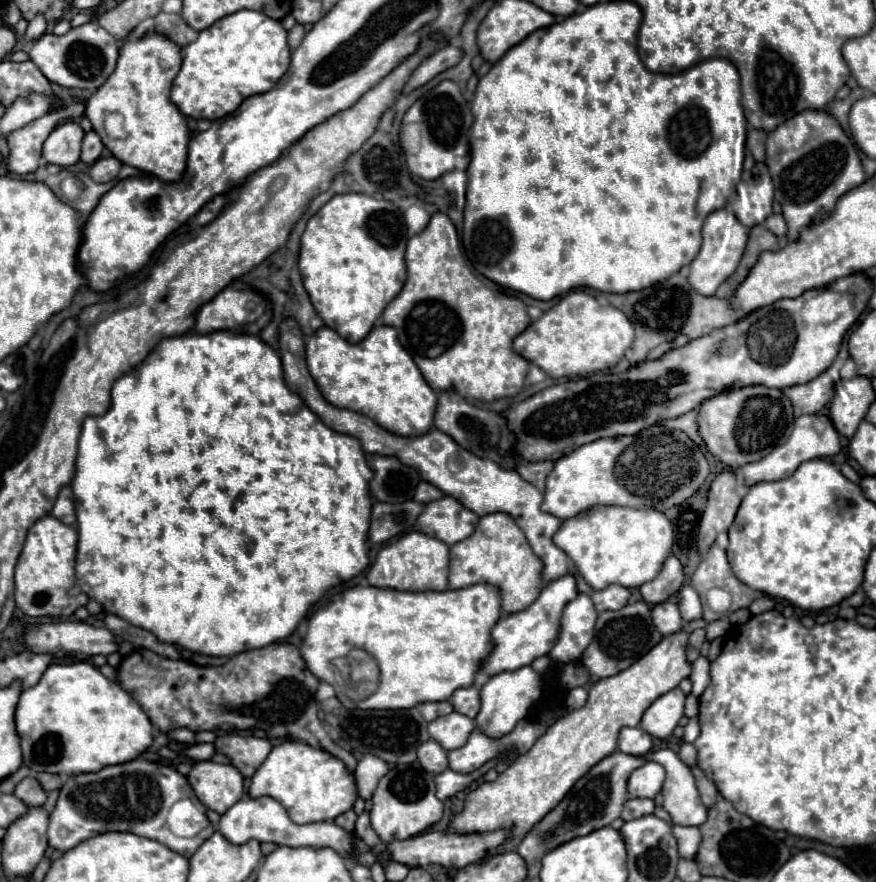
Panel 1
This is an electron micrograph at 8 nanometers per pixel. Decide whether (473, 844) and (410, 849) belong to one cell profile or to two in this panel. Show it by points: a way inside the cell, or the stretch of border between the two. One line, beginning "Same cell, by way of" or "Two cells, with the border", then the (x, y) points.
Same cell, by way of (450, 850)

